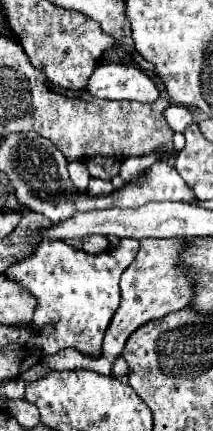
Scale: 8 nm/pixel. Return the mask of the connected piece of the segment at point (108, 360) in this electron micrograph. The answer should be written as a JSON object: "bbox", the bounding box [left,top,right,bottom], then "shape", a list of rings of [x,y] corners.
{"bbox":[38,239,192,375],"shape":[[[144,239],[140,241],[140,249],[136,253],[136,259],[132,261],[132,265],[122,273],[120,279],[120,289],[122,289],[122,301],[120,307],[116,309],[106,335],[104,335],[102,349],[103,355],[94,359],[86,355],[82,355],[76,349],[62,349],[54,355],[46,355],[42,357],[38,363],[46,365],[46,363],[58,363],[58,369],[90,369],[103,375],[110,375],[112,361],[114,357],[120,355],[120,351],[124,349],[126,339],[144,323],[152,321],[152,319],[160,319],[172,311],[180,311],[184,307],[188,307],[188,303],[192,301],[192,293],[190,293],[190,285],[184,279],[184,265],[178,261],[180,251],[184,249],[186,241],[182,239]]]}

